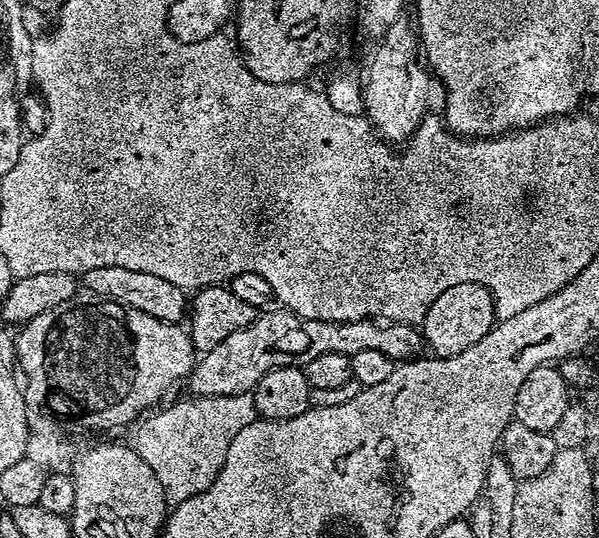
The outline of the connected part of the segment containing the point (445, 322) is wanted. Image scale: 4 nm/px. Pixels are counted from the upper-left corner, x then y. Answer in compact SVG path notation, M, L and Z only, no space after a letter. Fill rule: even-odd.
M459 283L450 285L446 293L434 297L434 301L424 314L422 338L427 350L433 356L445 359L462 353L462 349L470 349L470 345L482 341L482 337L490 333L495 322L497 322L496 310L488 288L477 283Z

